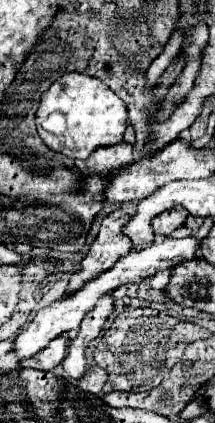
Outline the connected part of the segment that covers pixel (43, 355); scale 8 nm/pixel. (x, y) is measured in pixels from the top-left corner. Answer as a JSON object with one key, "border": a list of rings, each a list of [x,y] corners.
{"border":[[[68,333],[50,341],[50,345],[46,349],[42,349],[40,353],[36,353],[34,357],[24,359],[20,363],[20,367],[32,367],[38,371],[52,371],[66,357],[66,347],[68,347]]]}

